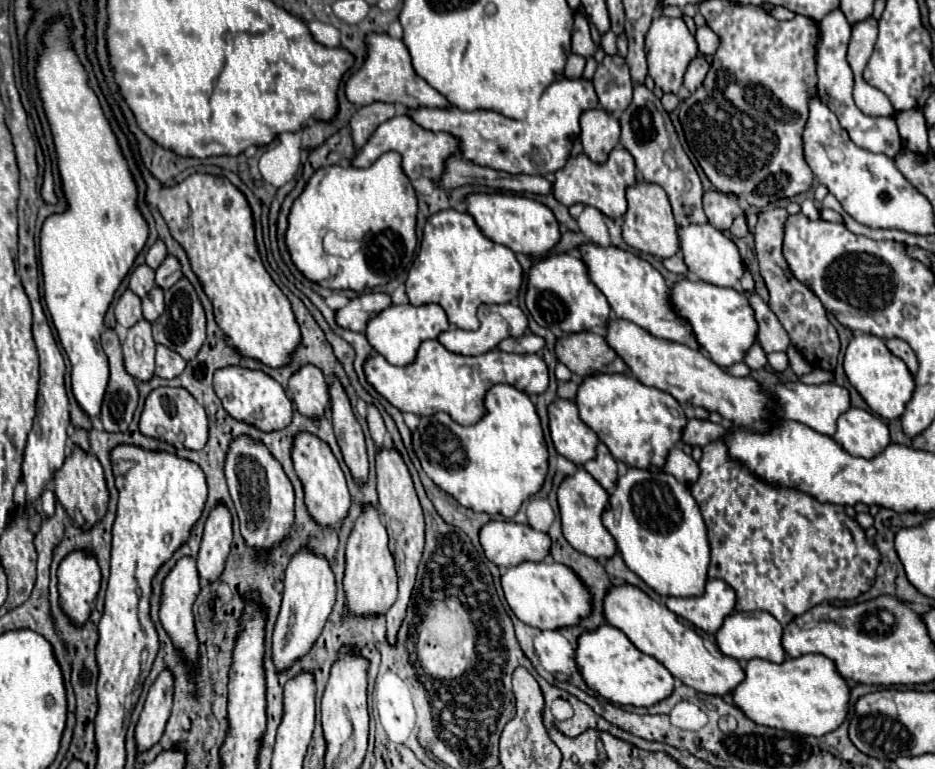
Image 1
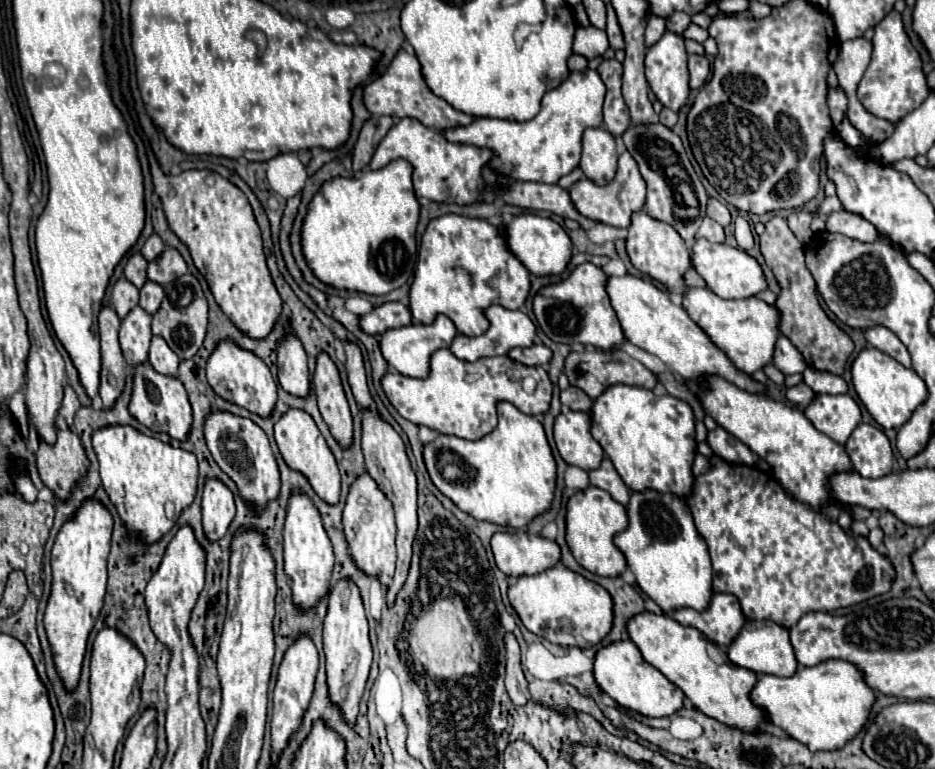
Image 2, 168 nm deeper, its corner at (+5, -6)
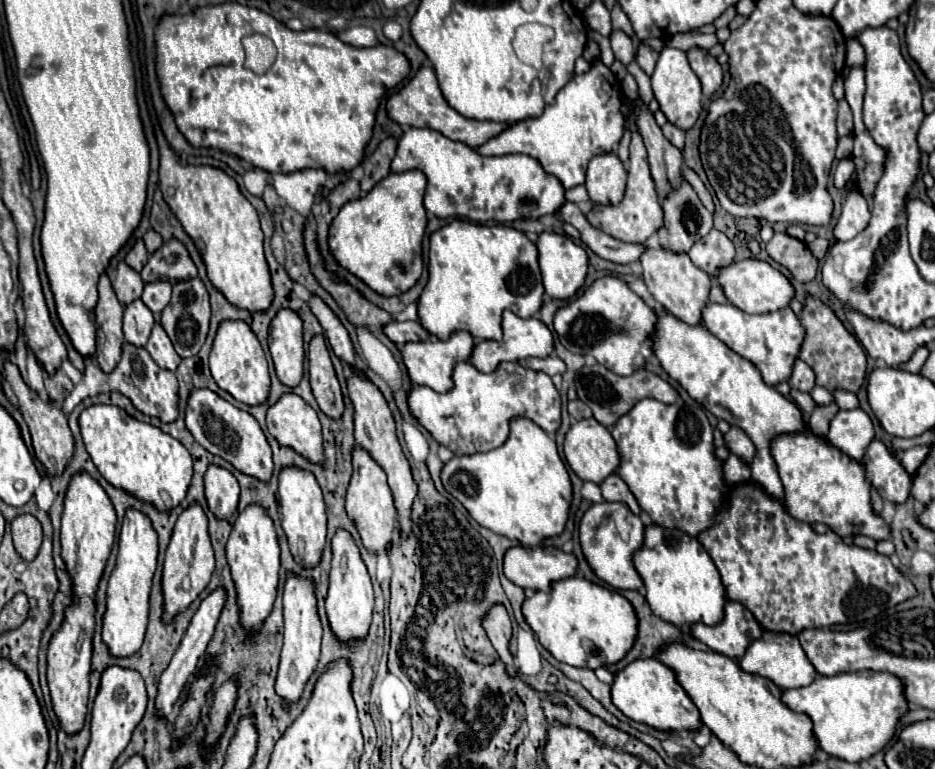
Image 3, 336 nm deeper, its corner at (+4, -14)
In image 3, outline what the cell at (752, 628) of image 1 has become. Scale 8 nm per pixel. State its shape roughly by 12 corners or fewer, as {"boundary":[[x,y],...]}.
{"boundary":[[763,634],[741,668],[781,690],[807,686],[815,666],[797,636]]}

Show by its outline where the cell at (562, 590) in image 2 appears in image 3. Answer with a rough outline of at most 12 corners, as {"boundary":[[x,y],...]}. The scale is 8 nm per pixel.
{"boundary":[[573,576],[533,592],[537,640],[575,668],[617,664],[637,614],[617,590]]}

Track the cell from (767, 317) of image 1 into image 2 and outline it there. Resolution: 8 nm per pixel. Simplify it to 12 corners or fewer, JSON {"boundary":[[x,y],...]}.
{"boundary":[[786,336],[776,340],[772,364],[782,374],[808,364]]}

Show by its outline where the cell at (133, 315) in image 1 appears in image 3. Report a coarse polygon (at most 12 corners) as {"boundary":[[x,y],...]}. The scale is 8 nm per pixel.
{"boundary":[[125,262],[117,266],[113,290],[121,304],[137,300],[145,282]]}

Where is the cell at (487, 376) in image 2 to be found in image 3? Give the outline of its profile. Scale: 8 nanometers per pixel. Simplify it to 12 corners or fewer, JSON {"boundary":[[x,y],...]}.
{"boundary":[[503,362],[413,386],[411,414],[455,456],[499,448],[515,416],[547,434],[561,396],[545,372]]}

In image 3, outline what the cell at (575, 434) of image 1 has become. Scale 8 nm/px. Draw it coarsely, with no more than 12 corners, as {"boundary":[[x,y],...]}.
{"boundary":[[595,418],[575,422],[563,450],[573,472],[601,484],[621,462]]}

